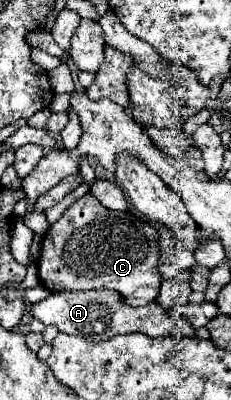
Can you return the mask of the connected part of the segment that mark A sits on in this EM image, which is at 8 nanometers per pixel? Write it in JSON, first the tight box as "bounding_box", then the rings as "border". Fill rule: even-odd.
{"bounding_box":[29,289,195,343],"border":[[[105,289],[51,293],[47,299],[31,305],[29,313],[45,325],[55,325],[61,333],[79,335],[95,343],[107,341],[115,335],[127,335],[127,333],[143,333],[149,337],[165,337],[165,335],[193,337],[195,335],[195,329],[191,329],[185,319],[167,317],[165,309],[157,307],[155,303],[149,303],[145,307],[129,307],[121,299],[121,295],[117,295],[115,291],[105,291]]]}

